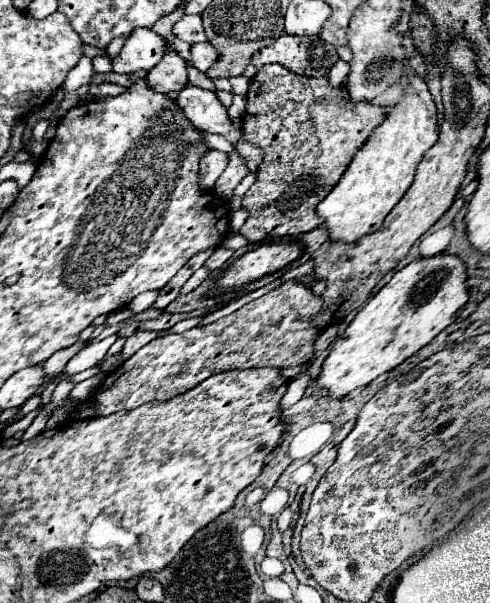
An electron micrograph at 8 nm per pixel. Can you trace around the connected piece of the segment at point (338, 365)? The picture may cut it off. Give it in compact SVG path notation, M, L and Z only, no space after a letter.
M437 254L431 258L419 258L405 266L403 270L395 272L389 284L385 284L353 318L353 322L347 326L343 336L331 344L331 352L325 358L323 370L317 378L317 384L321 388L327 388L333 398L347 396L349 392L363 388L371 384L377 376L393 370L401 362L405 362L409 356L419 352L423 346L427 346L439 332L443 332L449 324L455 322L457 312L469 302L469 288L467 288L467 266L461 262L461 258L451 254Z

